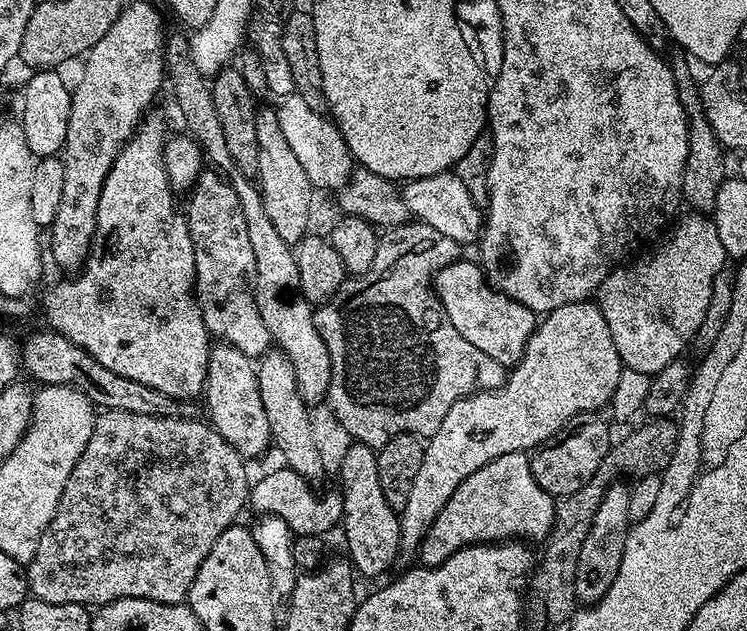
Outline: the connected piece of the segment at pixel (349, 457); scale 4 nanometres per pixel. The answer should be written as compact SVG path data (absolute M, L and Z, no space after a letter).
M352 443L338 471L339 491L344 497L344 518L342 521L343 543L348 544L347 559L351 560L357 573L364 576L380 576L400 556L400 518L397 509L390 506L386 494L382 492L382 482L378 482L377 449L365 444Z

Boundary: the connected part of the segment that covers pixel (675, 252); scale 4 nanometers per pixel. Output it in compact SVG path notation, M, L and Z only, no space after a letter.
M681 215L680 225L649 256L641 255L636 258L641 260L633 259L627 266L614 269L600 284L598 303L606 324L610 326L614 346L618 346L620 361L625 368L641 371L650 377L670 366L670 362L681 359L685 355L684 347L695 341L698 328L709 309L714 278L726 267L722 238L718 238L715 224L707 215L691 215Z

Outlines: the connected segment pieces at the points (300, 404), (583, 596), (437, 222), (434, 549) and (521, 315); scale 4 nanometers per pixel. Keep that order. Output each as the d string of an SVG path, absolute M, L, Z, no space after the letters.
M279 350L265 352L256 364L256 377L258 390L262 394L262 406L266 410L266 418L270 418L274 448L284 455L283 463L294 469L303 480L316 482L319 476L325 475L325 471L311 430L312 413L309 405L299 394L298 378L291 359Z
M627 483L612 484L602 498L598 514L590 526L590 534L586 534L586 542L582 542L582 554L578 554L576 571L576 599L581 605L591 606L602 599L610 586L614 586L614 578L618 578L622 554L626 550L628 529L634 523L630 518L631 494L631 487Z
M455 171L439 172L426 178L407 181L403 185L402 195L409 213L419 223L438 230L438 234L446 234L446 238L454 238L458 245L475 245L486 227L486 216L481 205L470 198L470 190L462 186Z
M523 452L502 454L494 462L486 462L482 470L474 470L442 506L438 518L430 526L418 553L423 567L433 568L455 552L472 544L543 541L556 523L558 504L552 495L538 484L532 473L531 459Z
M461 258L446 266L436 274L434 287L446 318L450 318L454 330L458 330L466 342L478 346L482 354L490 354L490 358L499 364L515 366L520 363L528 339L536 333L537 313L522 306L522 302L511 300L506 294L496 291L475 259Z

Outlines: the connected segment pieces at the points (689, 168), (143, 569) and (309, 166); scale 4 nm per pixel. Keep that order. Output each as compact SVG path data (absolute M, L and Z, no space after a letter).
M671 45L666 52L666 59L671 73L674 74L675 86L678 90L679 101L682 104L688 122L688 148L686 170L683 174L683 199L694 206L695 211L708 212L717 197L718 186L726 179L726 155L725 149L714 134L713 126L705 116L705 107L702 106L702 98L698 80L695 80L692 72L692 62L687 52L679 45Z
M104 410L97 415L96 425L92 428L90 442L86 442L86 450L82 450L82 458L74 466L70 478L66 482L66 490L62 490L62 498L58 502L58 510L46 526L42 538L38 542L38 550L34 558L26 566L28 573L28 591L35 599L55 604L82 604L85 606L103 606L122 598L146 598L163 604L182 604L188 599L188 591L210 550L214 550L214 542L222 538L222 534L231 524L241 519L240 511L248 504L250 479L244 469L245 457L238 455L229 444L216 433L211 423L203 419L184 420L181 416L151 416L150 414L130 414L126 410Z
M295 94L279 101L276 117L282 125L282 134L286 137L290 150L294 150L302 170L306 170L306 178L310 178L313 189L343 188L354 171L354 161L335 123L325 113L310 110L310 106L306 106L306 102L302 102L302 98Z

